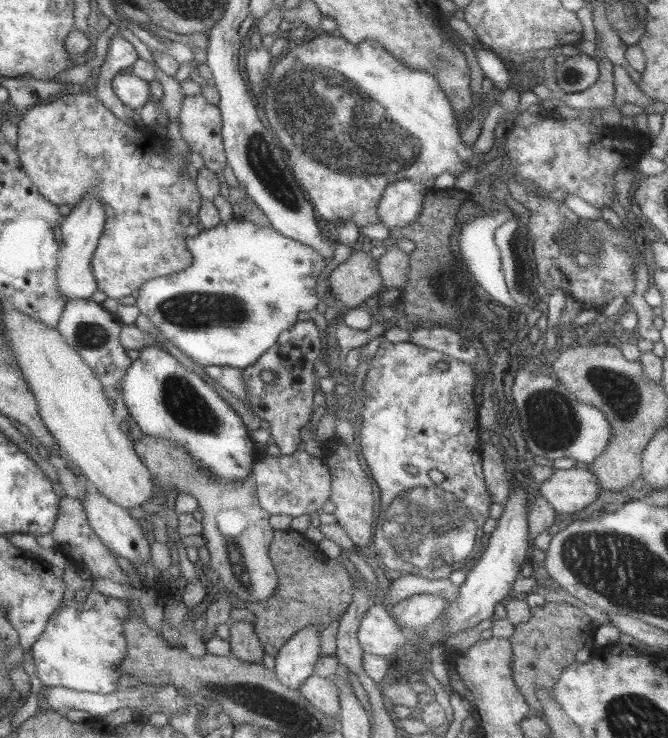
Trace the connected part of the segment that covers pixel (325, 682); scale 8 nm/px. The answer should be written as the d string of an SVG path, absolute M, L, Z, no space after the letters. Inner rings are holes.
M315 674L309 676L300 685L298 692L313 708L331 719L337 719L339 713L338 687L328 678L319 678Z

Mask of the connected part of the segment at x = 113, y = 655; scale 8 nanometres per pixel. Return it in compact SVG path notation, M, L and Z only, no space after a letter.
M96 590L89 591L83 602L70 600L70 602L66 605L63 605L63 602L60 602L57 608L53 610L52 615L47 618L43 632L37 636L34 644L32 645L30 652L33 657L34 668L36 669L36 674L34 676L37 677L39 681L41 681L43 686L63 686L64 688L69 688L70 690L75 690L76 692L110 694L111 692L120 689L120 687L123 686L125 682L121 680L120 672L118 672L118 663L124 658L124 653L126 652L127 640L125 640L125 636L123 636L123 621L127 619L127 615L129 615L129 609L130 605L127 600L106 596L97 592Z

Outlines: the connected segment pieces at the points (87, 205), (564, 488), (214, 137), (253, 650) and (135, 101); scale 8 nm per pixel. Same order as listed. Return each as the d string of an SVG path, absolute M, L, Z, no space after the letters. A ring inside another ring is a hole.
M94 191L86 192L81 201L62 218L59 228L61 229L61 242L58 244L58 261L55 267L55 276L59 284L59 294L65 301L73 298L90 298L97 290L93 273L91 273L91 258L98 246L99 238L104 227L105 212L98 202Z
M586 467L553 469L543 482L539 483L538 493L559 514L572 514L591 504L602 488L595 475Z
M202 95L184 96L184 104L180 108L179 131L181 138L188 145L190 151L199 152L204 160L204 167L213 174L222 174L226 167L221 138L222 122L219 108L205 101Z
M229 620L227 624L232 656L245 663L262 664L264 651L252 625L243 620Z
M130 71L116 74L111 80L111 88L115 96L131 110L137 111L149 104L149 82Z

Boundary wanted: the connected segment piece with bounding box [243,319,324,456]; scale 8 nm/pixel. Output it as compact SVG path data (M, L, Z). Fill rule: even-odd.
M313 320L297 321L291 329L281 331L275 344L267 349L255 364L243 369L243 382L247 388L247 404L251 412L269 423L270 442L279 448L281 455L288 456L297 450L300 443L299 430L310 422L313 406L313 393L316 387L318 371L313 363L322 357L321 348L324 342L315 329ZM269 370L275 379L271 384L261 381L259 372Z

